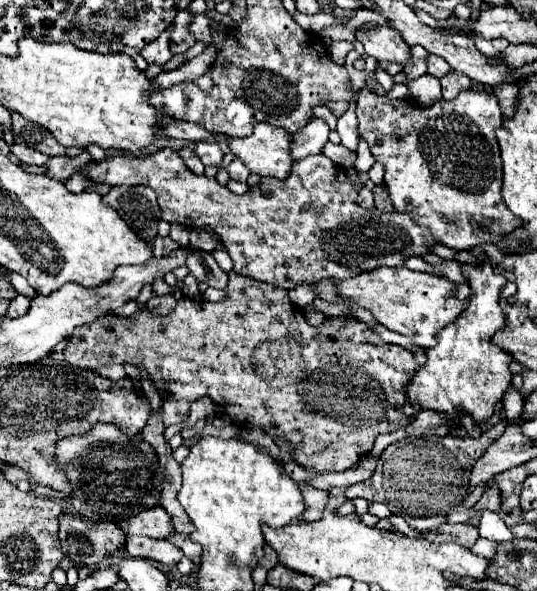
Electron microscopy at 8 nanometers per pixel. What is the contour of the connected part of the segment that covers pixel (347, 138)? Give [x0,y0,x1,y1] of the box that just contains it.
[336,88,358,150]

